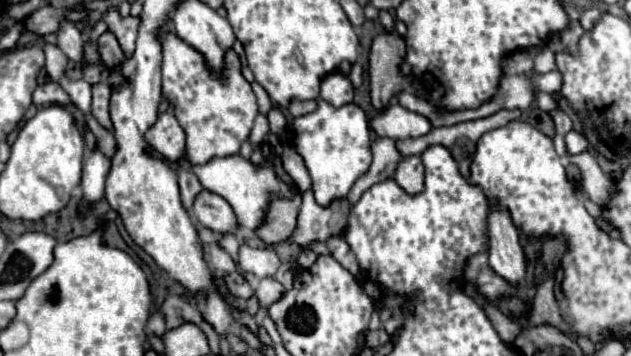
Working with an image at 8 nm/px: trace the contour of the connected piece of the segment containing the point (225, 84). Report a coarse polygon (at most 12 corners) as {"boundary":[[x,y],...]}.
{"boundary":[[159,34],[187,162],[237,154],[259,110],[235,50],[223,74]]}

